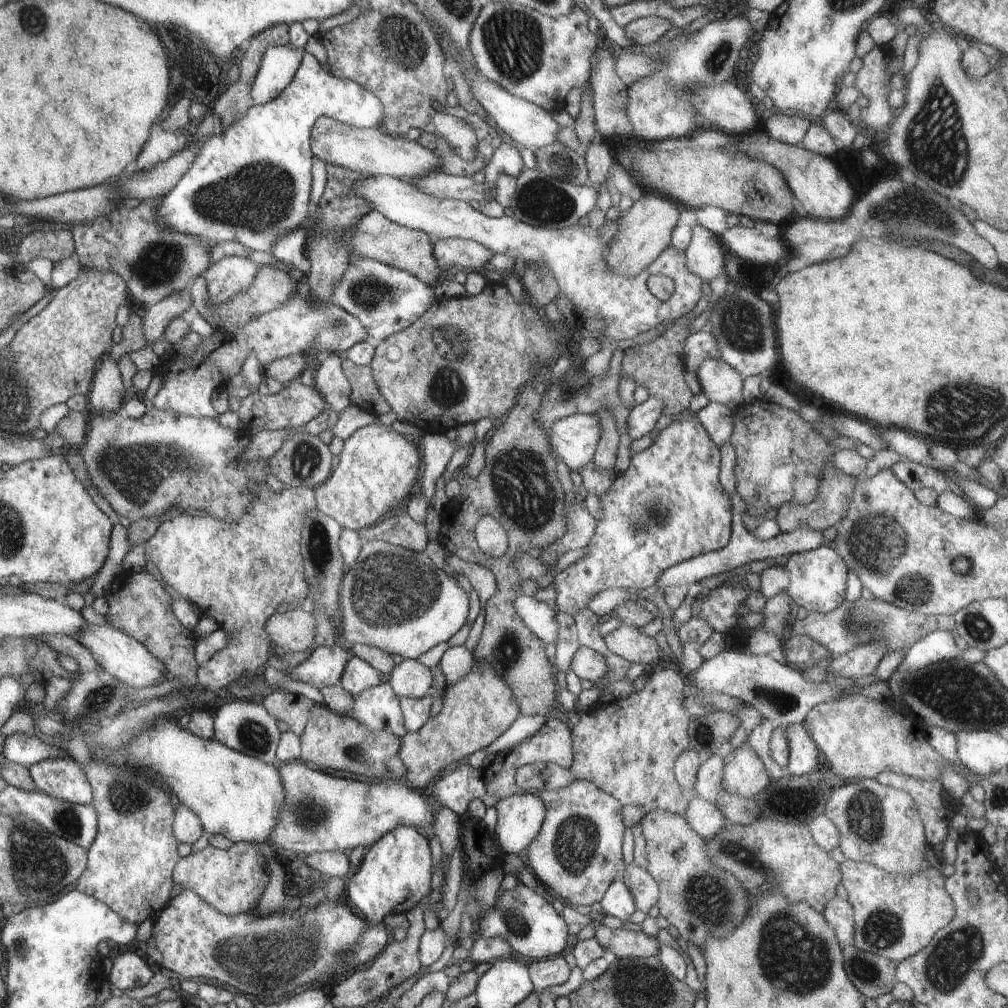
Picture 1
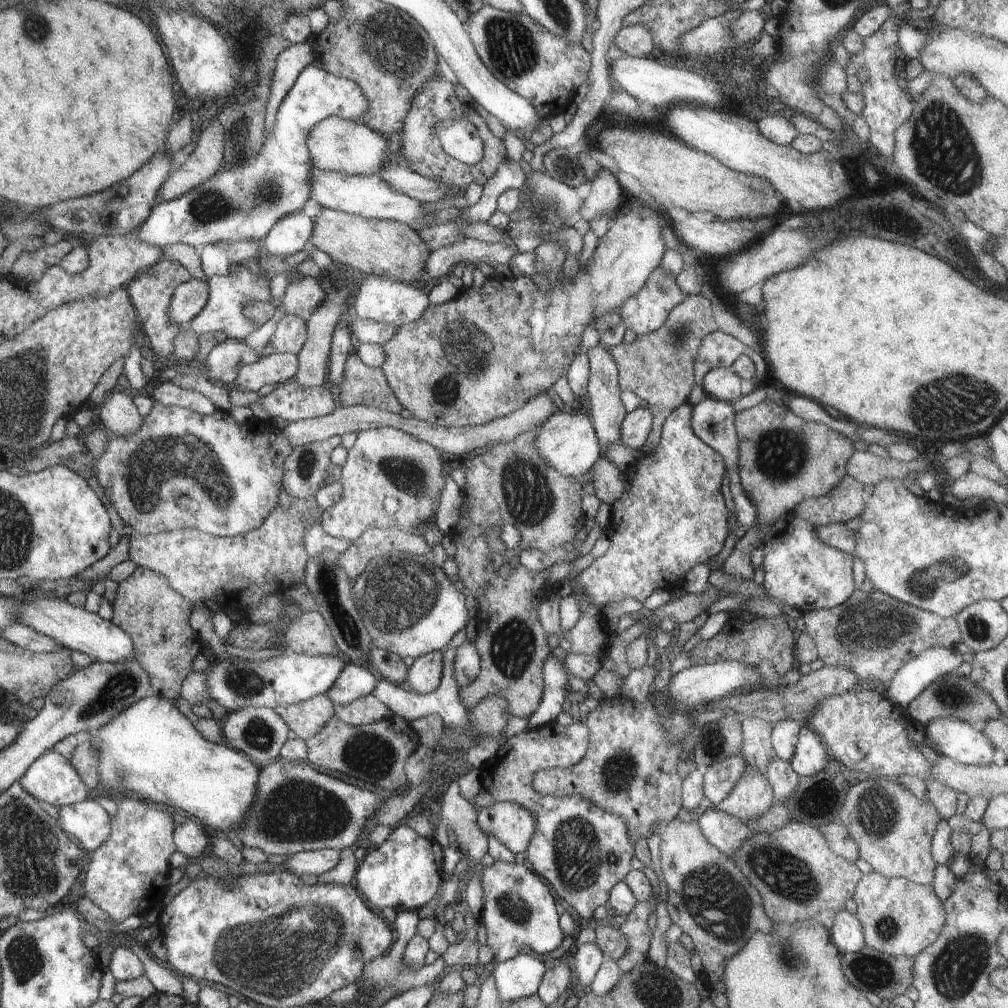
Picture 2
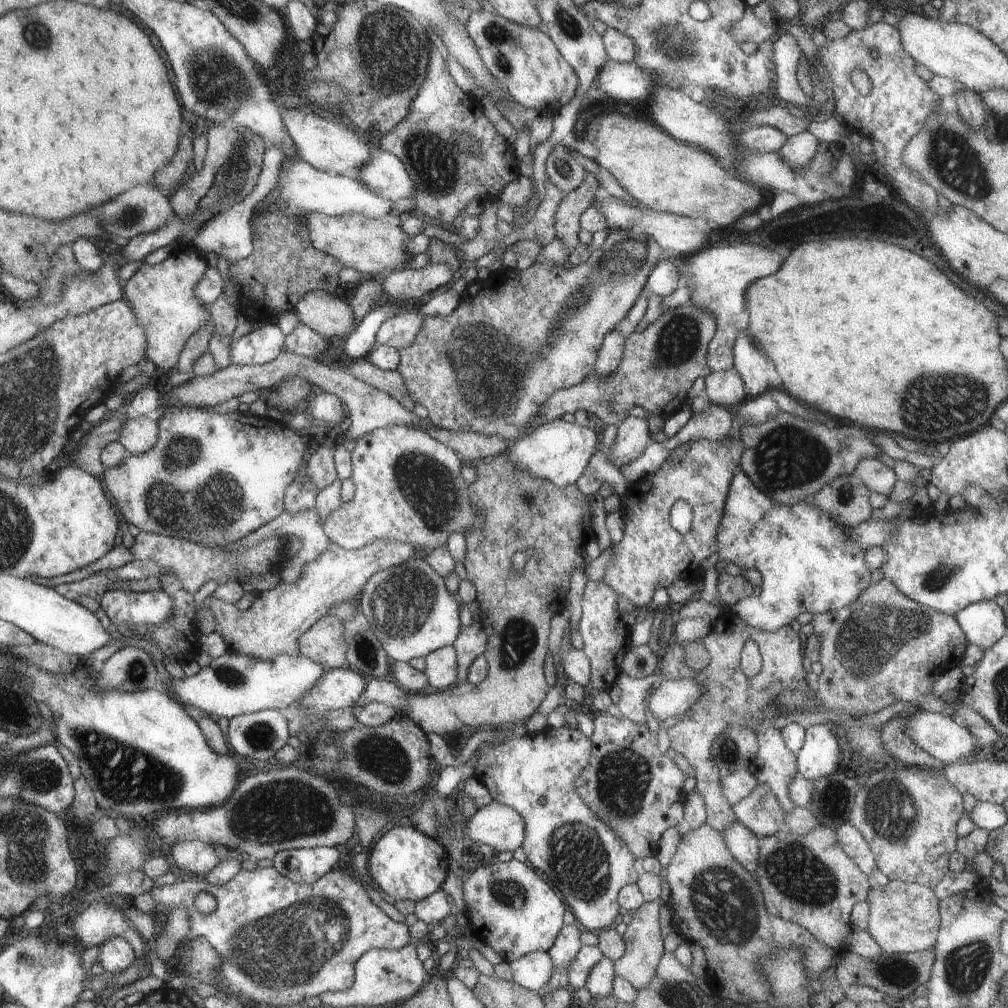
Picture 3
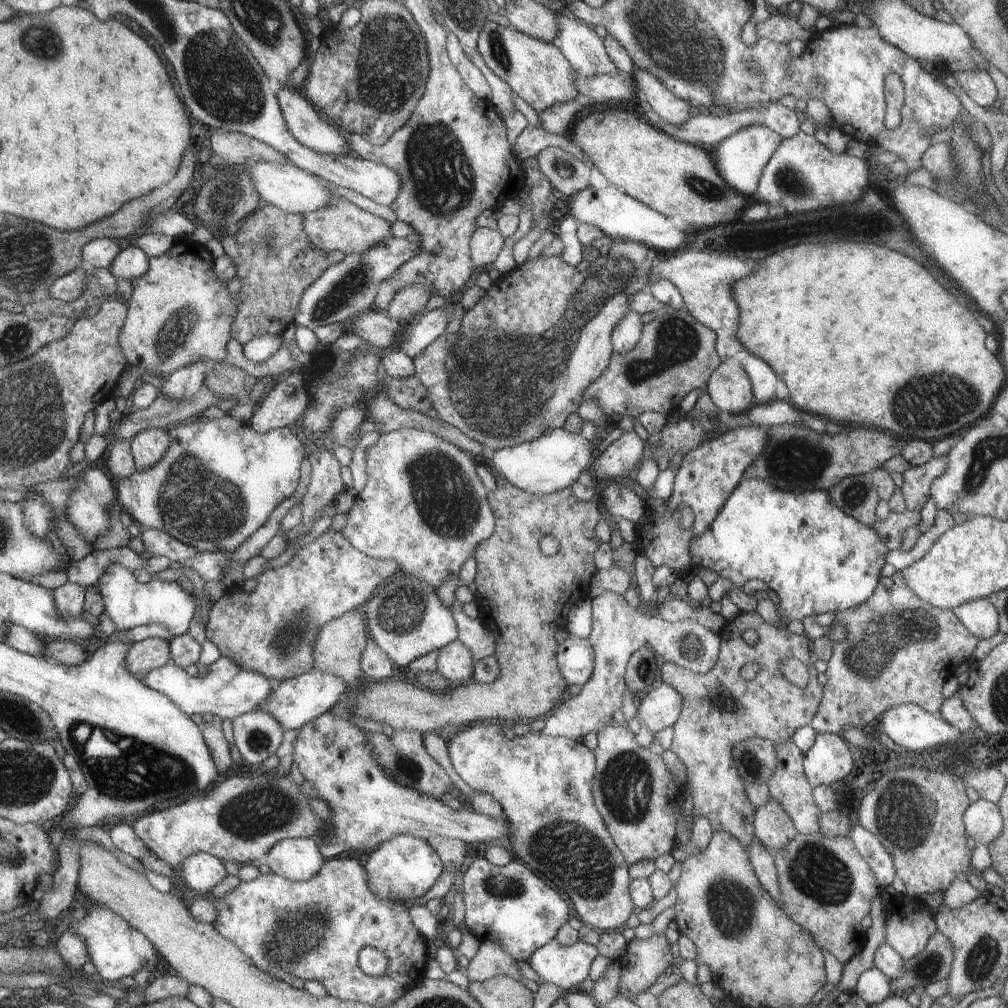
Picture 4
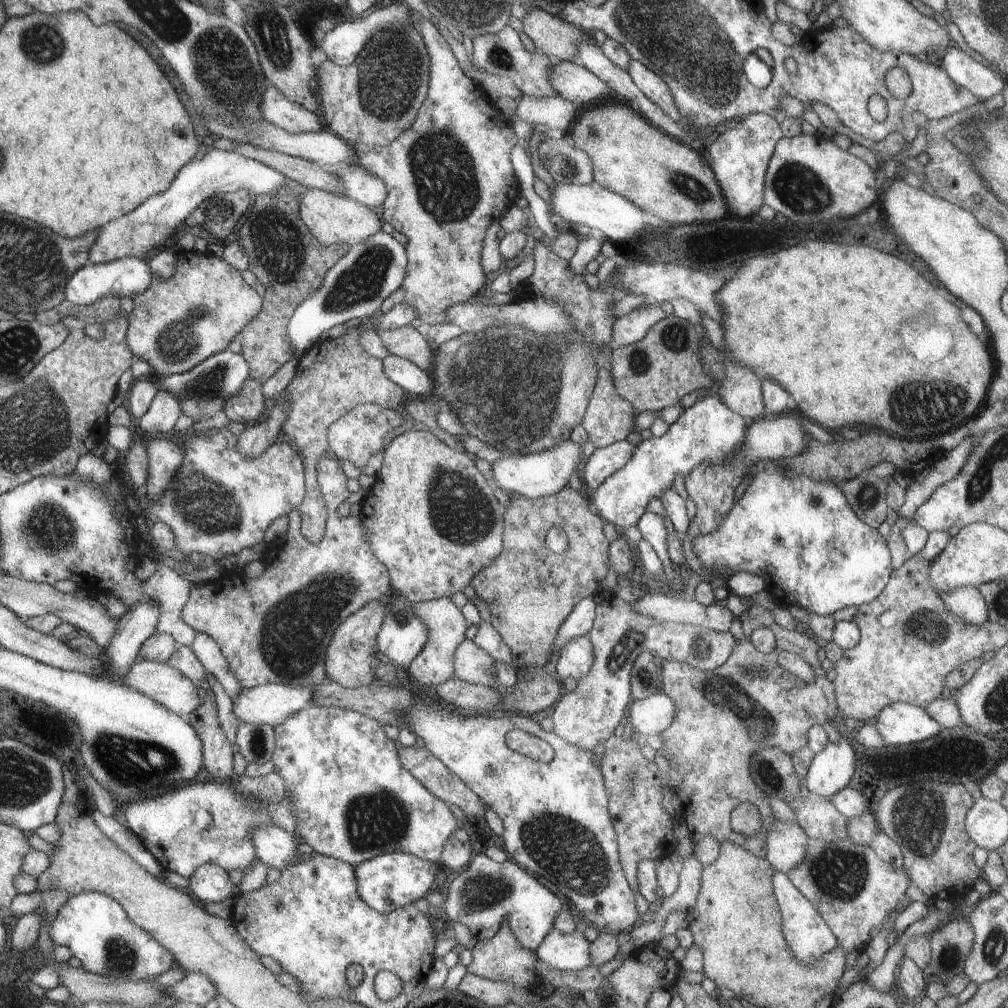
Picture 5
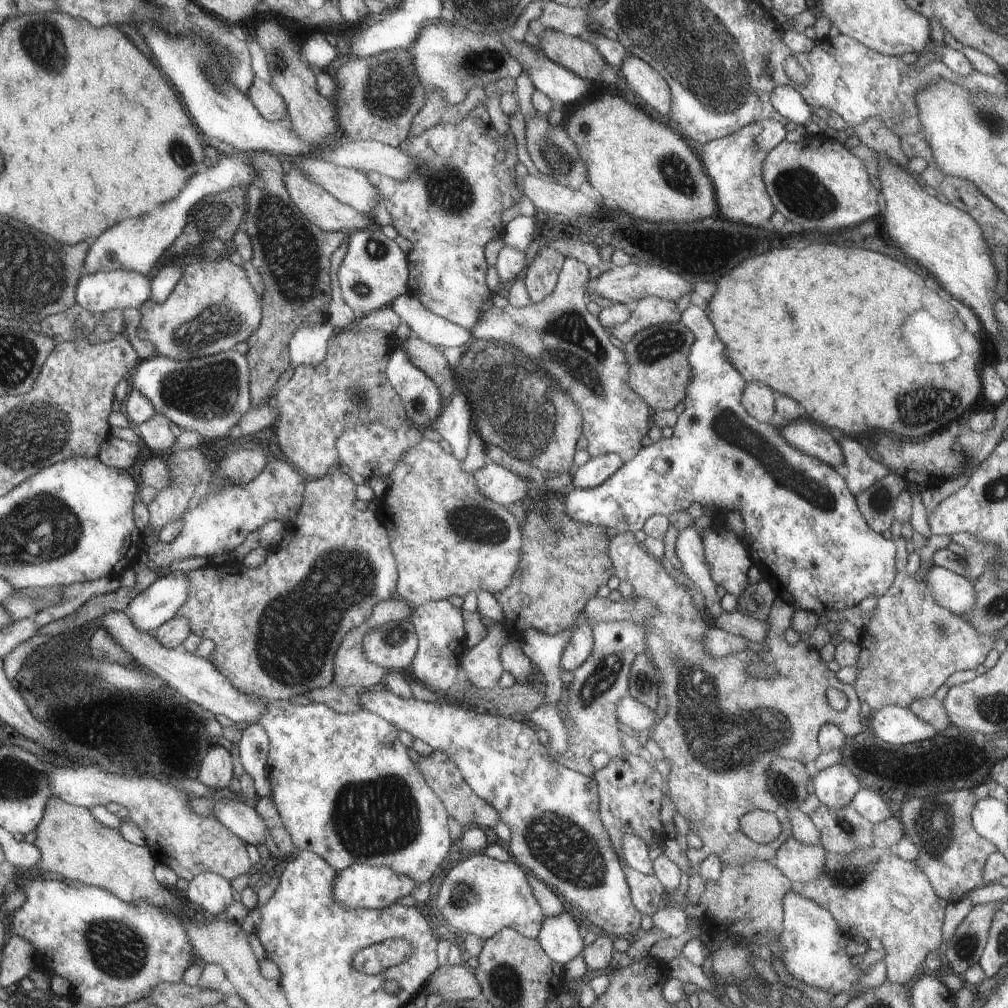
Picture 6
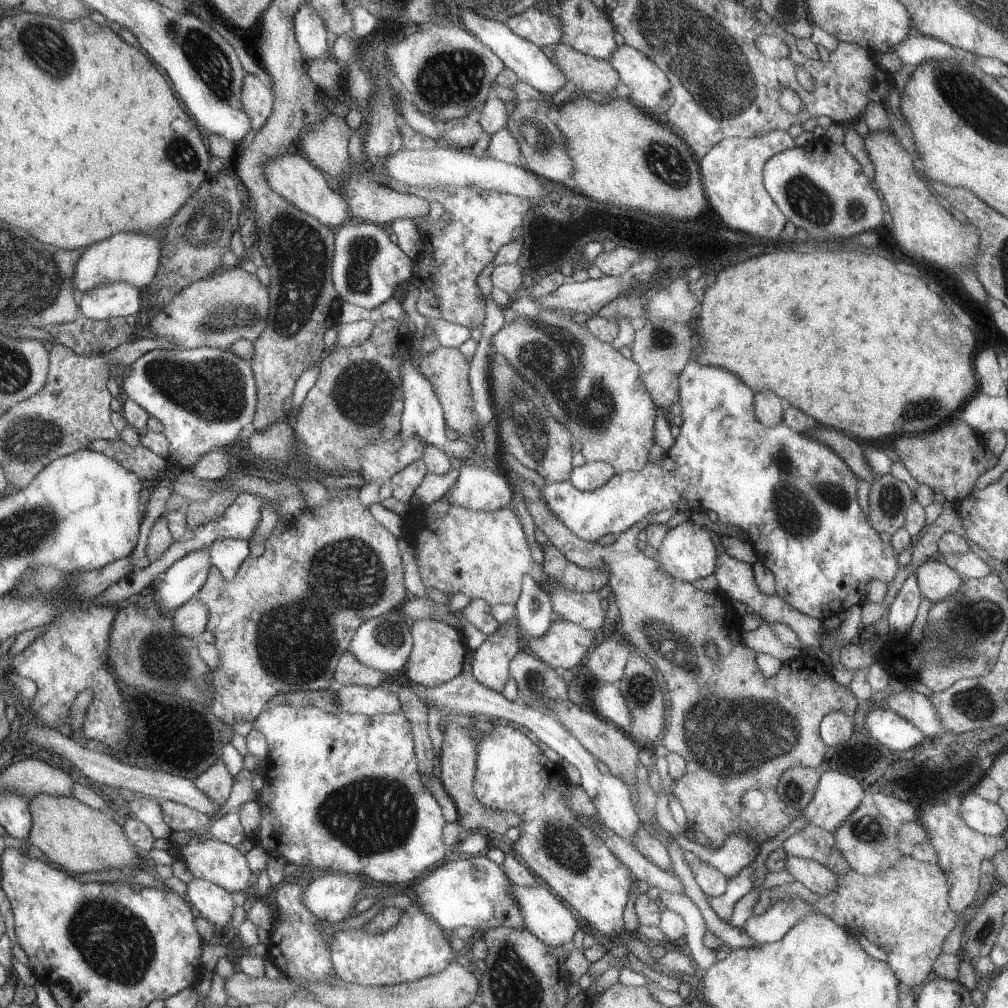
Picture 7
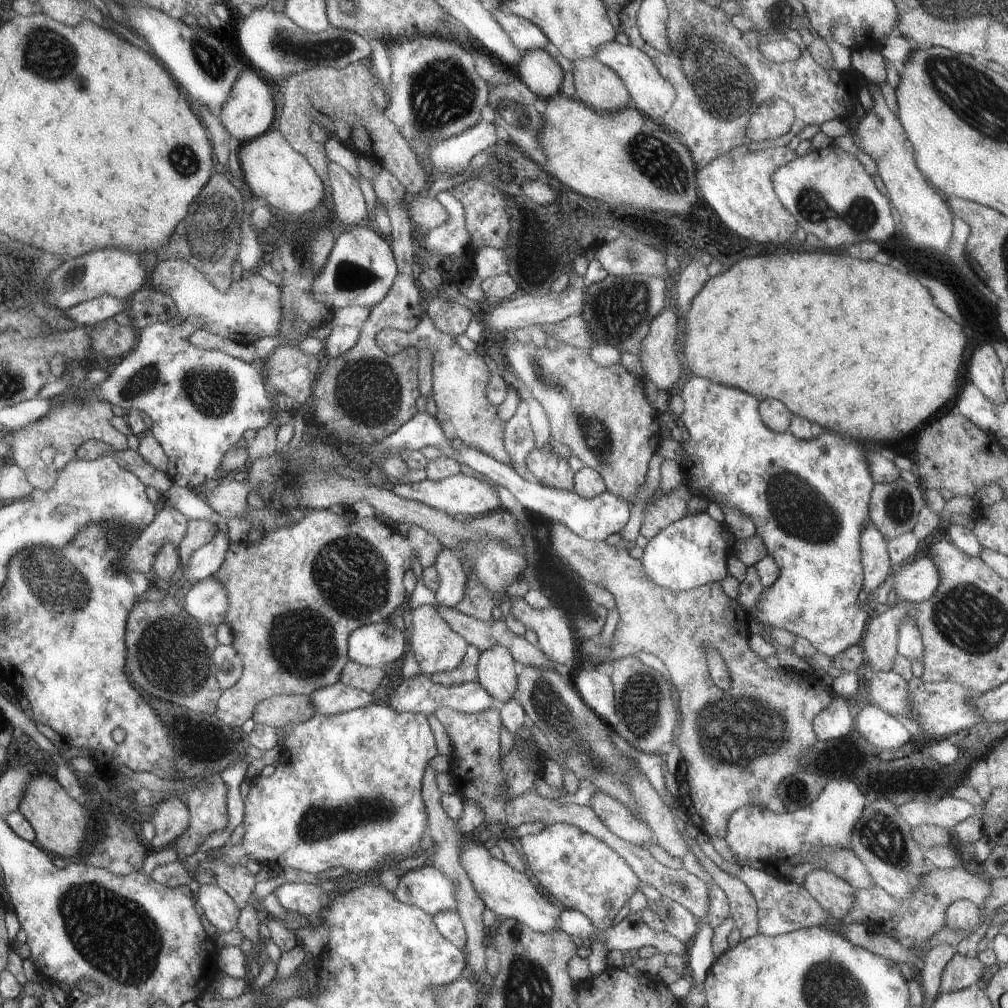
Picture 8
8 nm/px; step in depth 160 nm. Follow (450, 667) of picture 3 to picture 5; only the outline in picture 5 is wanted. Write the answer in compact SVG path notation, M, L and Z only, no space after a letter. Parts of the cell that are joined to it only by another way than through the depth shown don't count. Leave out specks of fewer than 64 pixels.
M465 639L454 652L455 678L479 686L501 687L494 676L494 660L473 640Z

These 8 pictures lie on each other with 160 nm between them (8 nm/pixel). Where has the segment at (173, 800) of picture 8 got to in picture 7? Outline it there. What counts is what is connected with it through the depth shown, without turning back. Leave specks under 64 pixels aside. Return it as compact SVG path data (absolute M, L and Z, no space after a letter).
M161 801L161 809L164 822L173 832L184 830L200 836L208 834L208 824L210 824L208 815L174 801Z

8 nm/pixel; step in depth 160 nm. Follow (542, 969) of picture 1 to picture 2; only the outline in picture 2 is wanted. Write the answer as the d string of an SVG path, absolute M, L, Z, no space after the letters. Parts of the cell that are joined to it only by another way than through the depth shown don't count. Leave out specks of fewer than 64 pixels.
M563 958L554 960L552 968L544 968L542 982L537 991L537 996L545 1005L557 1003L558 998L571 987L572 972Z

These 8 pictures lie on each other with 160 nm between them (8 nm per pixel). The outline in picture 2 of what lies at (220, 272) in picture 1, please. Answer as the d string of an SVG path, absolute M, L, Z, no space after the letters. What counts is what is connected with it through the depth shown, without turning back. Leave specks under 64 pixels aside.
M242 263L236 266L236 270L228 275L210 275L207 280L208 284L208 302L204 304L202 312L188 323L188 327L198 335L203 333L214 333L223 331L230 338L246 338L254 330L259 328L242 314L242 308L250 301L273 300L269 290L269 279L263 274L258 276L251 273Z

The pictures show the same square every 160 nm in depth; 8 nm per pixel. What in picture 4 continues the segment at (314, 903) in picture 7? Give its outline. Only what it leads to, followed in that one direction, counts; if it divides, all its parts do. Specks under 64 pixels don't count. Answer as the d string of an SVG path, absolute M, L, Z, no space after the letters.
M398 834L366 857L369 888L384 900L407 903L429 892L442 874L442 860L426 840L414 834Z

